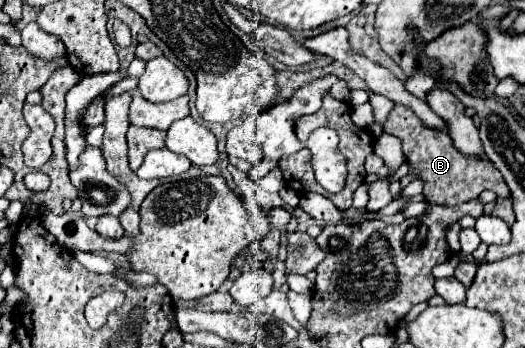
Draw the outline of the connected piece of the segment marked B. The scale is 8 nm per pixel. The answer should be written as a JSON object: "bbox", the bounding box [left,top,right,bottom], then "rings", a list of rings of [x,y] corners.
{"bbox":[383,105,509,207],"rings":[[[395,105],[395,109],[391,111],[391,115],[383,125],[383,131],[397,135],[403,141],[403,153],[411,169],[417,169],[419,179],[425,181],[423,195],[429,203],[441,203],[453,207],[477,199],[483,189],[489,189],[499,197],[509,197],[507,183],[503,181],[499,169],[495,169],[495,165],[491,165],[489,159],[471,161],[471,157],[463,157],[463,153],[459,153],[455,145],[451,145],[451,137],[447,137],[447,131],[435,131],[423,127],[409,107]]]}

